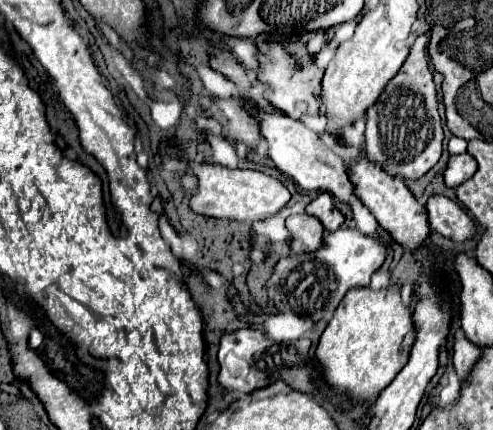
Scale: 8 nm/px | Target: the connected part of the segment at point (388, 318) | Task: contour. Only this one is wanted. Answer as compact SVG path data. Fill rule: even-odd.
M388 287L382 291L350 289L340 301L334 317L324 329L316 359L322 367L324 383L336 393L344 393L352 403L366 403L376 397L404 367L414 339L410 309L400 301L400 291Z

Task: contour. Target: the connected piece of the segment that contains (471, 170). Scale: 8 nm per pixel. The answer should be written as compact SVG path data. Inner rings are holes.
M468 153L454 155L454 157L450 157L448 167L444 171L444 183L446 183L446 187L456 189L464 181L468 181L474 173L476 173L476 161Z

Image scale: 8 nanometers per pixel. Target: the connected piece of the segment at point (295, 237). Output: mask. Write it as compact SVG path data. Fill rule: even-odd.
M308 213L290 215L286 219L286 229L292 235L290 249L294 253L312 253L322 245L324 227L316 217L312 217Z

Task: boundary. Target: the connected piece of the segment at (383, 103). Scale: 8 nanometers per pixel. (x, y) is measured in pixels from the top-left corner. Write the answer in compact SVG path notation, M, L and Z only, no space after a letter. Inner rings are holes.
M430 33L416 37L410 53L396 73L396 77L386 85L378 101L366 113L366 157L368 161L380 165L392 177L416 181L426 175L442 155L442 121L438 115L436 87L432 81L432 71L426 55Z

